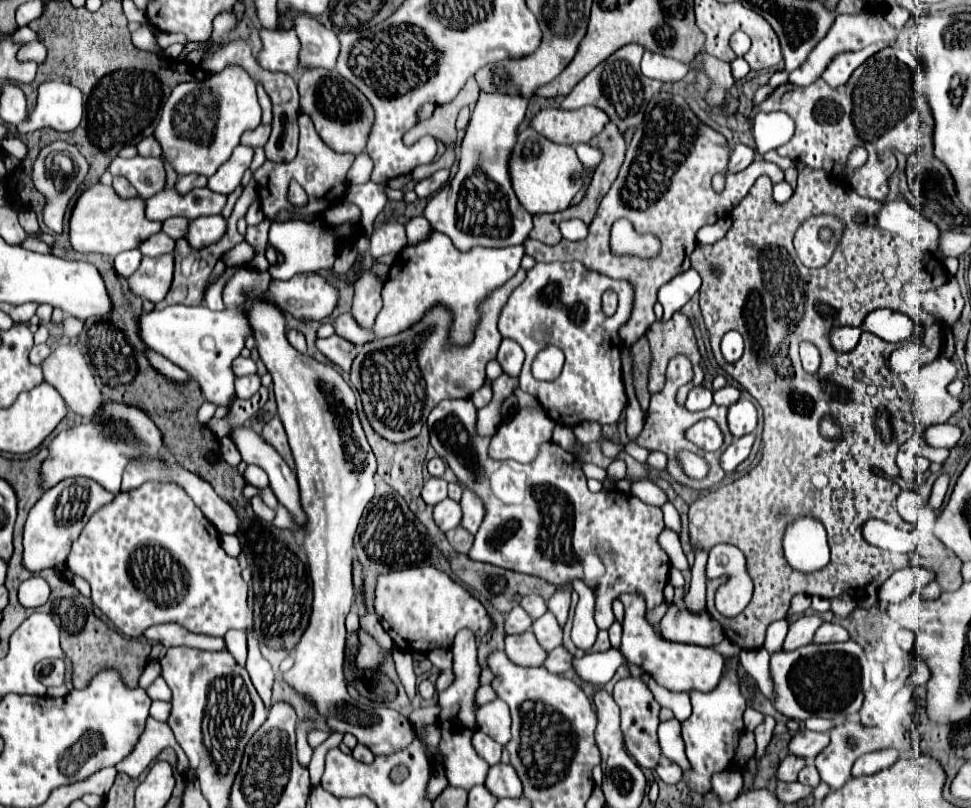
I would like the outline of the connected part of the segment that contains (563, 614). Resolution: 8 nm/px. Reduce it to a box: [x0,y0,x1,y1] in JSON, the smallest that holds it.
[547,591,571,627]

